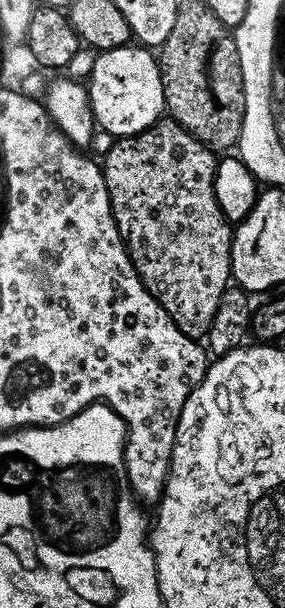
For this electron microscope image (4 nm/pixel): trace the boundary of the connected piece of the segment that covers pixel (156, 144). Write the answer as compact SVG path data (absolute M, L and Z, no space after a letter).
M160 118L137 134L118 137L112 149L101 160L105 186L109 190L111 213L115 219L119 237L123 239L123 247L131 255L131 261L141 278L141 282L147 287L151 297L165 310L165 314L169 314L169 318L173 318L177 330L181 330L181 334L185 334L191 340L197 341L202 341L206 337L209 326L213 322L213 314L217 314L217 302L221 298L221 294L232 283L231 237L233 235L233 224L232 221L225 218L221 206L217 206L217 194L215 193L216 163L216 153L207 148L189 130L183 128L178 121L172 118Z

